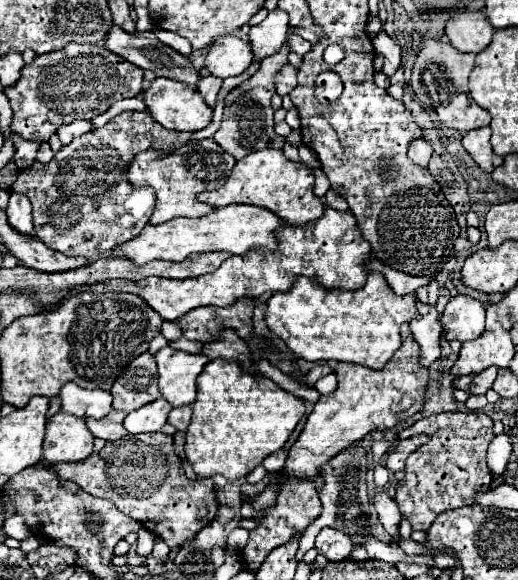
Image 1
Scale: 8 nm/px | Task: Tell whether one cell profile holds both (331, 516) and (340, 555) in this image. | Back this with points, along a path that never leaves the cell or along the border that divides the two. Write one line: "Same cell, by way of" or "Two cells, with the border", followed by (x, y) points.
Two cells, with the border (315, 548), (315, 538), (318, 536), (318, 533), (323, 528), (331, 527), (332, 529), (337, 529), (338, 531), (341, 531), (342, 533), (351, 536)

